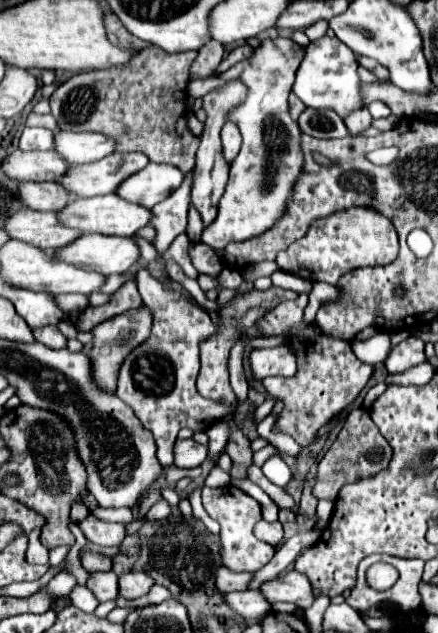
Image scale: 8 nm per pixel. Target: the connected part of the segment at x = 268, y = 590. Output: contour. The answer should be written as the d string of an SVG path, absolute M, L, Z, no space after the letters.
M289 572L287 576L277 576L273 580L267 580L259 586L259 592L271 604L277 600L283 600L283 602L293 602L293 604L301 606L303 610L309 608L313 602L311 584L299 572Z

